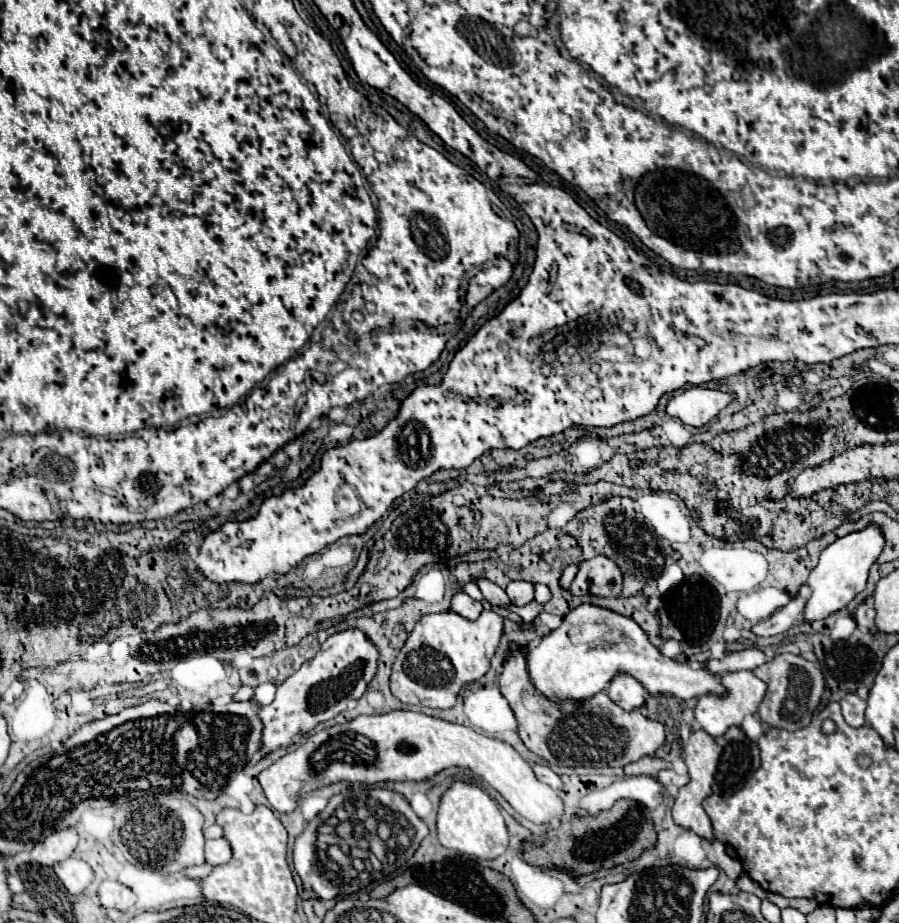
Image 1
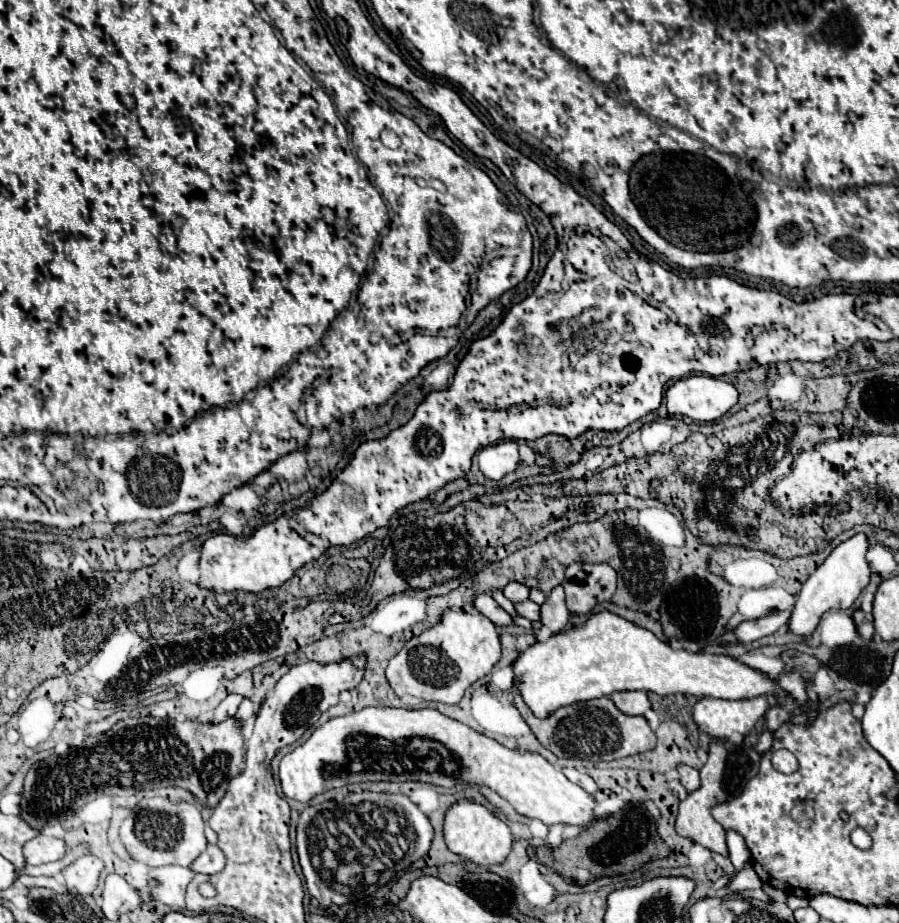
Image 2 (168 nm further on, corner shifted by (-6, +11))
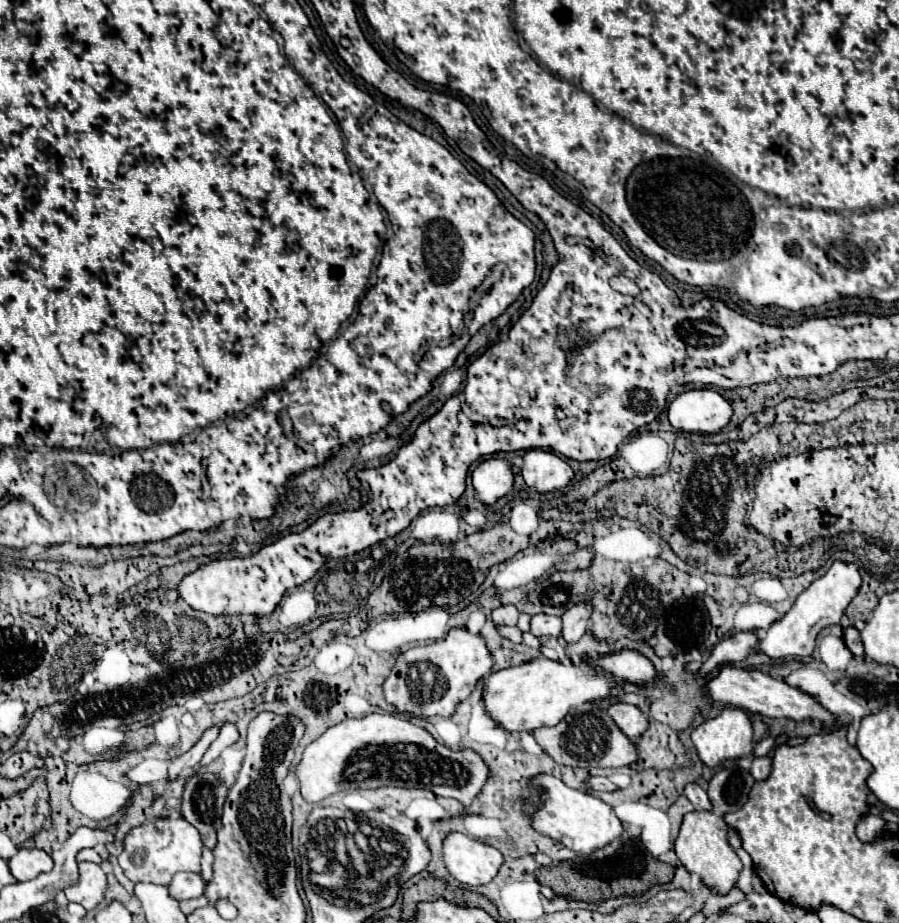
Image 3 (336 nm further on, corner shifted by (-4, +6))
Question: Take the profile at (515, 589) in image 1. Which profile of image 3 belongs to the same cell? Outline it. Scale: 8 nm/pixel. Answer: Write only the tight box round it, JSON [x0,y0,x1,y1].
[492,605,518,627]

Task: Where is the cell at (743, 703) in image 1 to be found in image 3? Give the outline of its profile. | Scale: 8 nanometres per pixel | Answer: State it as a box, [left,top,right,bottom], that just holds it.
[692,709,754,769]

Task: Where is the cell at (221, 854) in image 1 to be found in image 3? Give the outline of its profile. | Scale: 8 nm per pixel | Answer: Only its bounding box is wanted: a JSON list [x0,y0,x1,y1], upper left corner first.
[170,873,204,901]

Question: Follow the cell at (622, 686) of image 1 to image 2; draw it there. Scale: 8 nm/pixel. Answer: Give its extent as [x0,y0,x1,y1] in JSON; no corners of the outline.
[610,690,650,716]

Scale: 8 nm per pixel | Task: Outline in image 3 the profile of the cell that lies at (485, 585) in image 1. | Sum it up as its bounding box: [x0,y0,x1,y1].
[530,615,562,637]

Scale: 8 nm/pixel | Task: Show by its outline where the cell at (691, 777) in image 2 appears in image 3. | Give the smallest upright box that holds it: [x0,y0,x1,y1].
[684,783,712,811]

